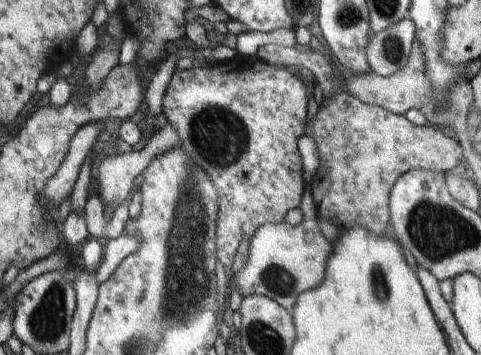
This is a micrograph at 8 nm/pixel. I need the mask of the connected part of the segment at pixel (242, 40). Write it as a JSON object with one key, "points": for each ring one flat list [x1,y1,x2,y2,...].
{"points":[[249,30,245,34,237,34,235,50,239,56,255,56,257,50,263,46,293,48,295,46,295,30,273,30,273,32]]}

